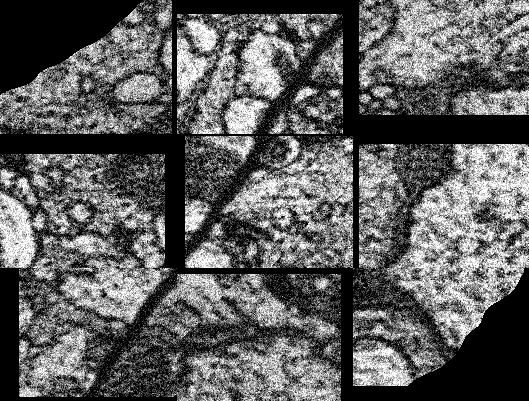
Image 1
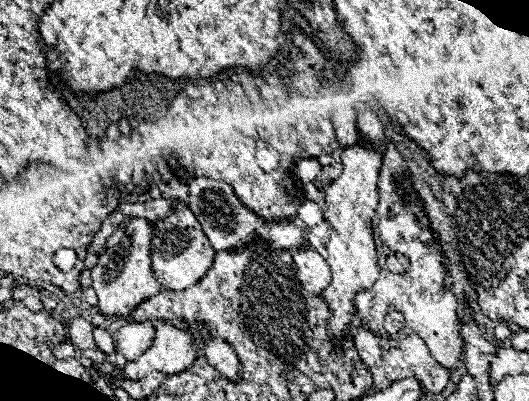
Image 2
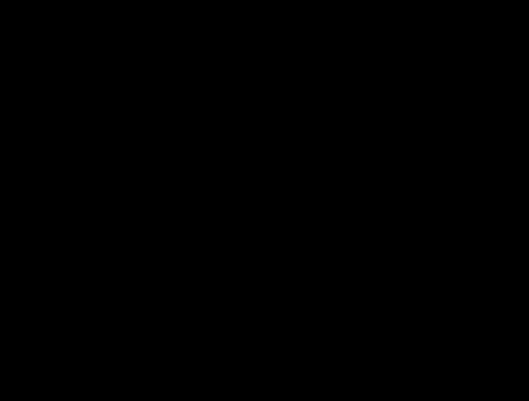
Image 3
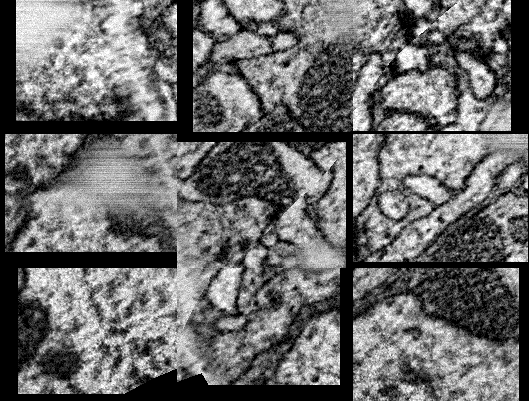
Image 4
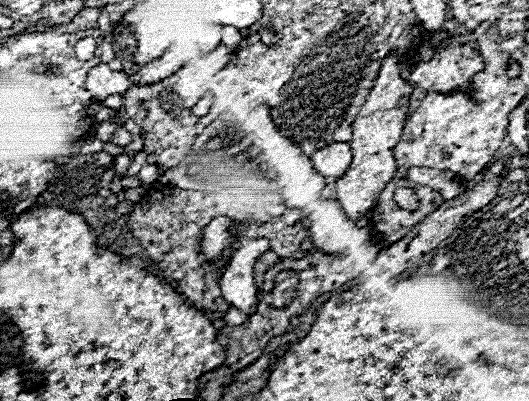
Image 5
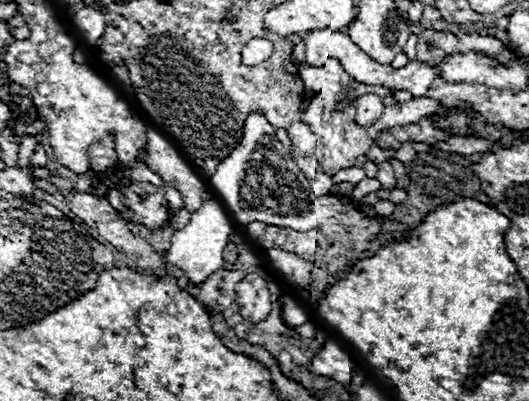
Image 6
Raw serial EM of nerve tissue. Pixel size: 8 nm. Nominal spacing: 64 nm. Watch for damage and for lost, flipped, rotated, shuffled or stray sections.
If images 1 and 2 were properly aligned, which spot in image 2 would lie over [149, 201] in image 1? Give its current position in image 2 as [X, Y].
[297, 307]

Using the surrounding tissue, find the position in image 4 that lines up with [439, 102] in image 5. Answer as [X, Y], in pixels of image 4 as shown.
[408, 113]

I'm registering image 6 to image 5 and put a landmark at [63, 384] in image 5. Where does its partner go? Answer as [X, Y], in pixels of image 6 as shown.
[438, 392]

